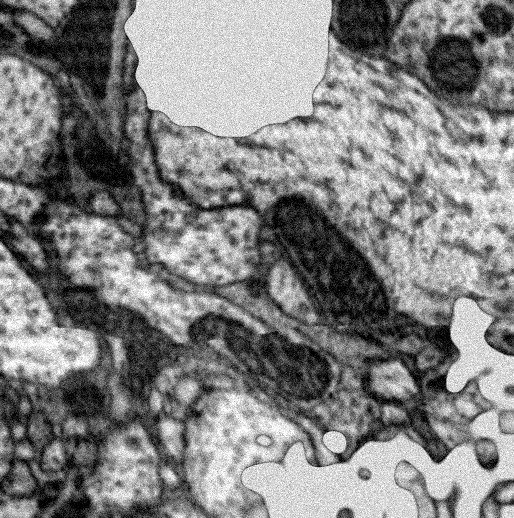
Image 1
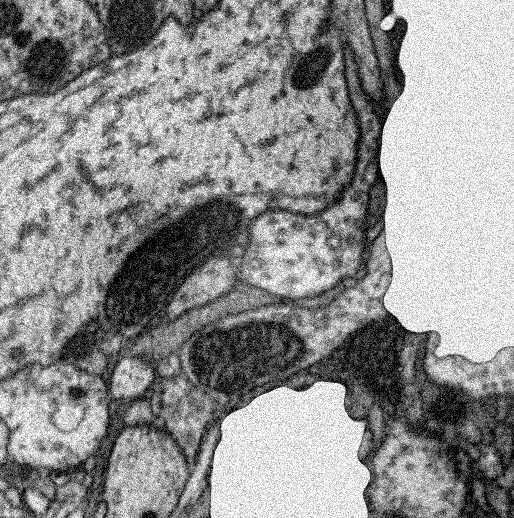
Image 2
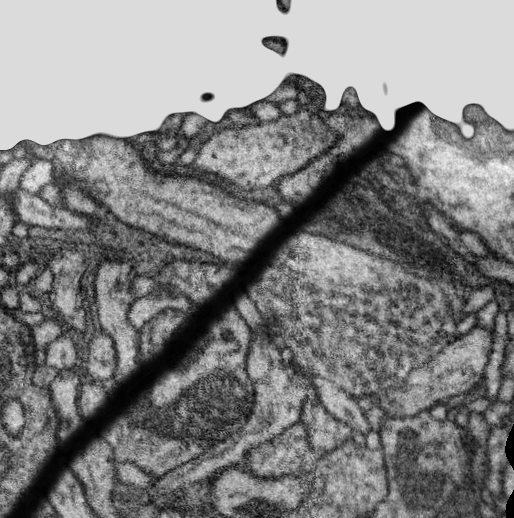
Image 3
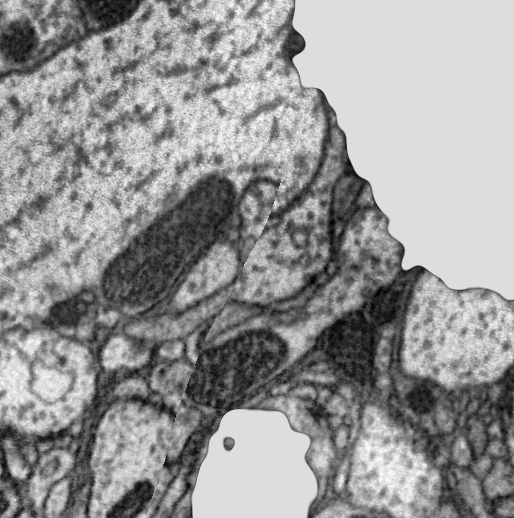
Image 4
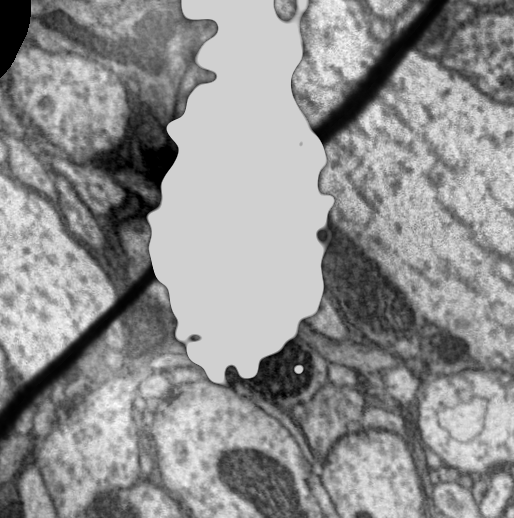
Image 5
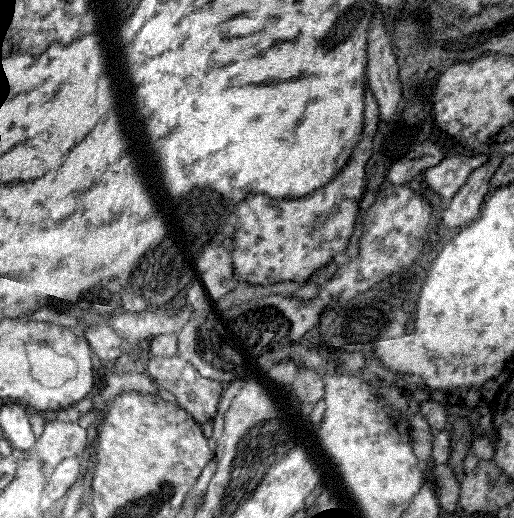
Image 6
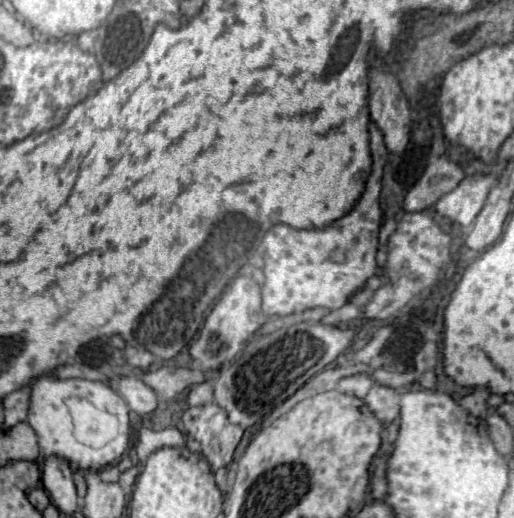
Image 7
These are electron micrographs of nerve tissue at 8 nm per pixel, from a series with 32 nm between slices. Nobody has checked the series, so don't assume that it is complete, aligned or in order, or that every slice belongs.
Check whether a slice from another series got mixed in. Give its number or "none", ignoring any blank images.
3

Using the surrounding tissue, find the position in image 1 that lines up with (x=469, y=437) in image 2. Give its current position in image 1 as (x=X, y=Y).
(x=72, y=430)

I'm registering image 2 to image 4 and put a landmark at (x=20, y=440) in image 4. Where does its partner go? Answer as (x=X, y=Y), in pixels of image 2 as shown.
(x=37, y=471)

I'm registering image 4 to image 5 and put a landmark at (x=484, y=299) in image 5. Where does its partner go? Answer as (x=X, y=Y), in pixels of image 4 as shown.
(x=34, y=262)

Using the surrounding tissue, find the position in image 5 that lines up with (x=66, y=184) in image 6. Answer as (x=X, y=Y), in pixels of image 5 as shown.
(x=501, y=241)

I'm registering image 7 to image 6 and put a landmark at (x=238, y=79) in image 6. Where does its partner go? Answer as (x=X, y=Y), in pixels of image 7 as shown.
(x=253, y=111)

